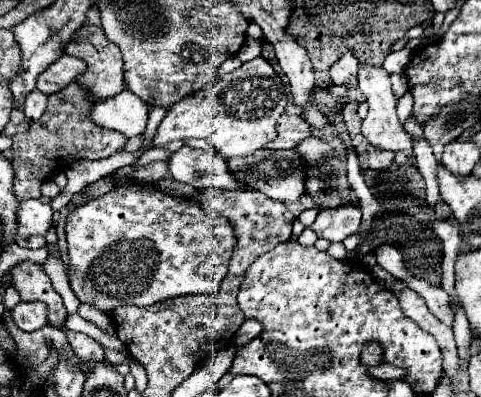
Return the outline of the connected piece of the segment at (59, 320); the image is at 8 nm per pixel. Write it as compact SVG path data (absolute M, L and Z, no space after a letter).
M25 261L13 267L13 281L11 285L19 291L23 301L41 301L47 305L49 315L47 321L53 327L63 327L67 321L67 309L63 305L61 295L53 289L49 275L35 263Z

